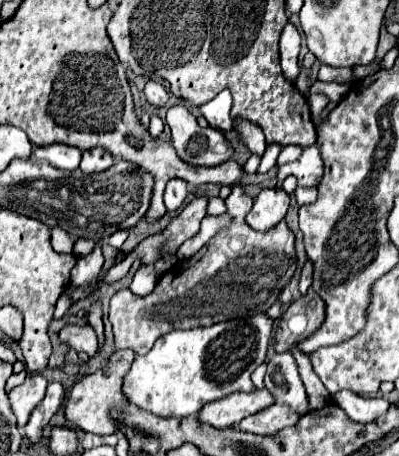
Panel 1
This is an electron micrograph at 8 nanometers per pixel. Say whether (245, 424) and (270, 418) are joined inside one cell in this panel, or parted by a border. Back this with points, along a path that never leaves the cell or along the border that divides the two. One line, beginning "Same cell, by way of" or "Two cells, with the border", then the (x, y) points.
Same cell, by way of (257, 427)

